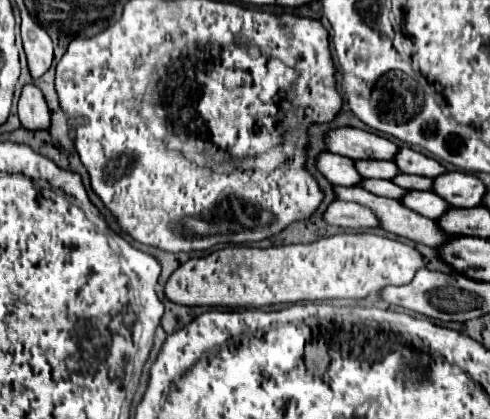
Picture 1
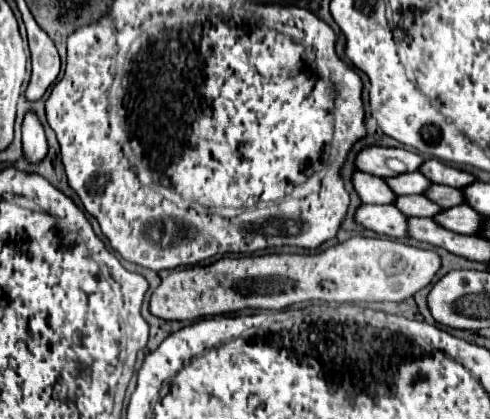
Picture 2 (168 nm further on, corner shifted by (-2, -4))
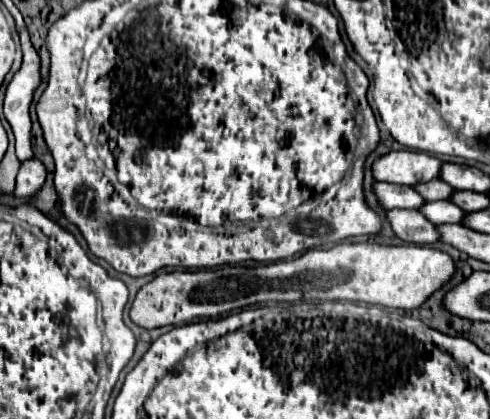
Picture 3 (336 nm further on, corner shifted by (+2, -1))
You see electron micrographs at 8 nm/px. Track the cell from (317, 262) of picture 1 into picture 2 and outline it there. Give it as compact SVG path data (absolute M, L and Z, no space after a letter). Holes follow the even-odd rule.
M354 236L320 254L266 254L244 258L222 258L210 266L192 266L170 272L150 296L150 314L162 320L188 320L230 314L244 308L254 310L282 310L292 304L320 300L320 302L402 302L426 288L442 262L434 250L422 250L388 238Z

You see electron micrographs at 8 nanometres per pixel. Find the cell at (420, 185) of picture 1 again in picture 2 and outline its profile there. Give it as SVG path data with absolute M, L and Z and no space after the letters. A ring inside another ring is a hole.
M432 184L432 186L430 186L430 190L426 192L426 196L428 196L430 200L434 200L438 206L442 206L444 210L466 202L466 200L464 200L464 192L462 192L462 190L452 188L452 186L440 186L440 184Z

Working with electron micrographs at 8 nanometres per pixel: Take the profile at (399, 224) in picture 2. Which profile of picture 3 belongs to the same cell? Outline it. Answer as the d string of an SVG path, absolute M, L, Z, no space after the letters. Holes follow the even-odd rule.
M388 209L386 211L386 221L390 223L392 231L408 243L434 243L438 241L436 229L432 223L428 223L428 219L424 219L424 215L420 215L420 211L408 211L408 209Z

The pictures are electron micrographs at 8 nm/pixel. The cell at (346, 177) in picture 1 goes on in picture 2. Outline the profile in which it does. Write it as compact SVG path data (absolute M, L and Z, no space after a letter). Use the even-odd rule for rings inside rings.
M360 170L354 174L354 188L364 204L394 204L398 198L382 178L372 178L372 174Z

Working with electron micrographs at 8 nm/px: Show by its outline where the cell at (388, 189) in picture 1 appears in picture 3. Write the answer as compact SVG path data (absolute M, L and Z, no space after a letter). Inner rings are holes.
M428 201L420 207L420 213L432 221L434 225L440 223L460 223L464 217L464 211L460 211L460 207L456 207L450 201Z

